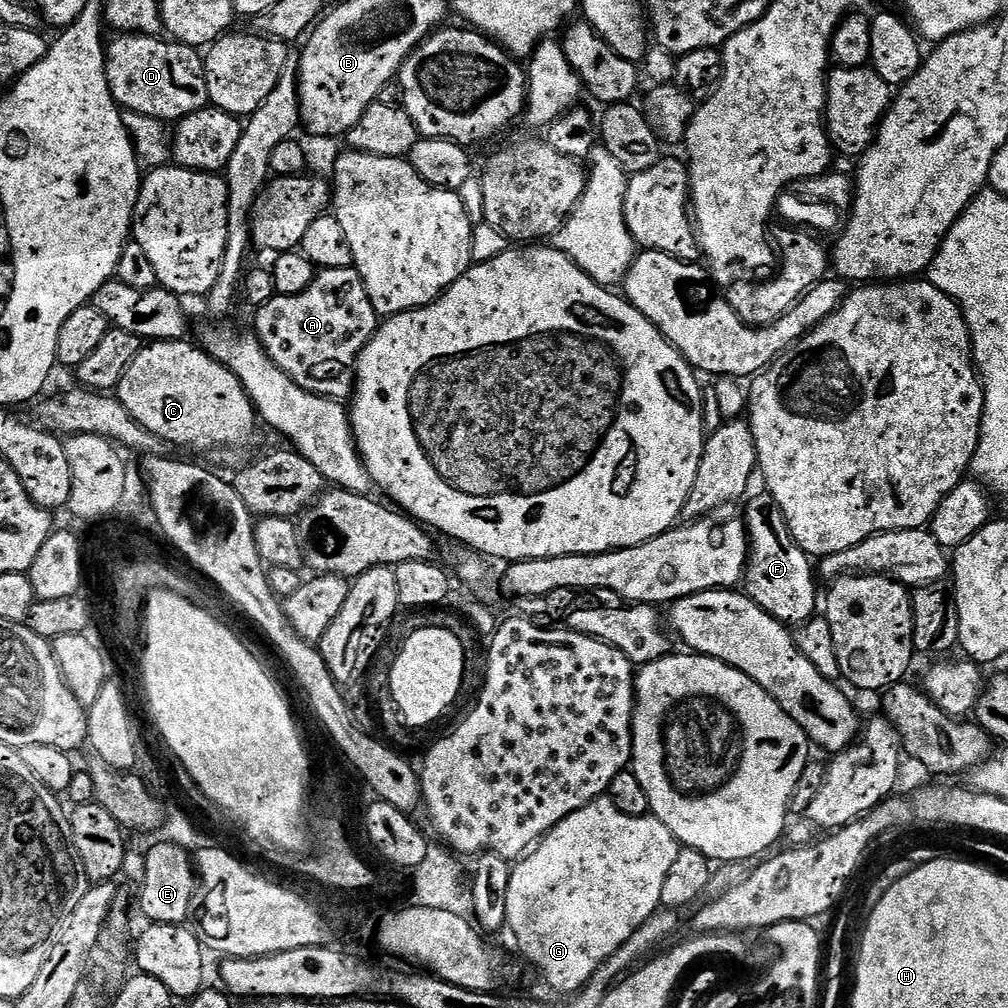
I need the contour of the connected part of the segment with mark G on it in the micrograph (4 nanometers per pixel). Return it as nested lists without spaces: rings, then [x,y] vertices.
[[[611,798],[592,800],[582,810],[558,822],[558,826],[549,830],[543,840],[511,869],[512,877],[506,893],[506,928],[507,931],[512,931],[521,954],[525,956],[523,959],[529,965],[532,963],[544,975],[545,982],[554,991],[579,993],[580,989],[588,983],[589,978],[598,970],[598,966],[602,966],[602,962],[606,962],[606,958],[610,958],[610,954],[614,954],[614,950],[618,950],[618,946],[622,946],[622,942],[626,942],[626,938],[630,938],[630,934],[634,934],[634,930],[642,926],[642,922],[646,922],[646,918],[653,916],[656,909],[661,907],[662,882],[666,882],[666,874],[670,871],[670,866],[674,866],[674,858],[678,858],[681,847],[680,841],[674,838],[674,834],[670,834],[670,830],[666,830],[666,826],[657,816],[647,814],[631,817],[630,814],[620,812]]]

